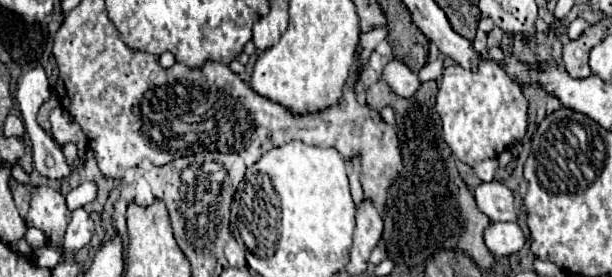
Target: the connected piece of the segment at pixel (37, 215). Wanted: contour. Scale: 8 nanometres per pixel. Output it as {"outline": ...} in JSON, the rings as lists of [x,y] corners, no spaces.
{"outline":[[[39,186],[33,192],[31,208],[25,216],[25,224],[43,230],[51,248],[61,248],[69,220],[71,220],[71,212],[65,206],[65,198],[57,190]]]}

